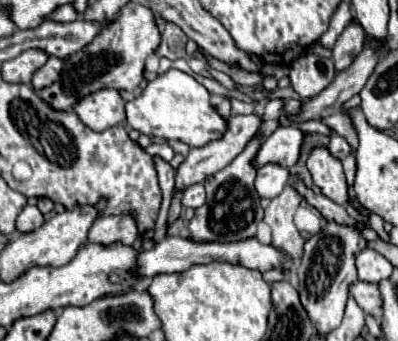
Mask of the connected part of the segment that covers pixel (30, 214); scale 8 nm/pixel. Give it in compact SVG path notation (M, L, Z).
M27 204L27 206L21 210L21 214L17 216L17 232L21 232L21 234L33 232L33 230L41 228L43 222L45 222L45 218L43 218L43 214L39 212L39 208Z

